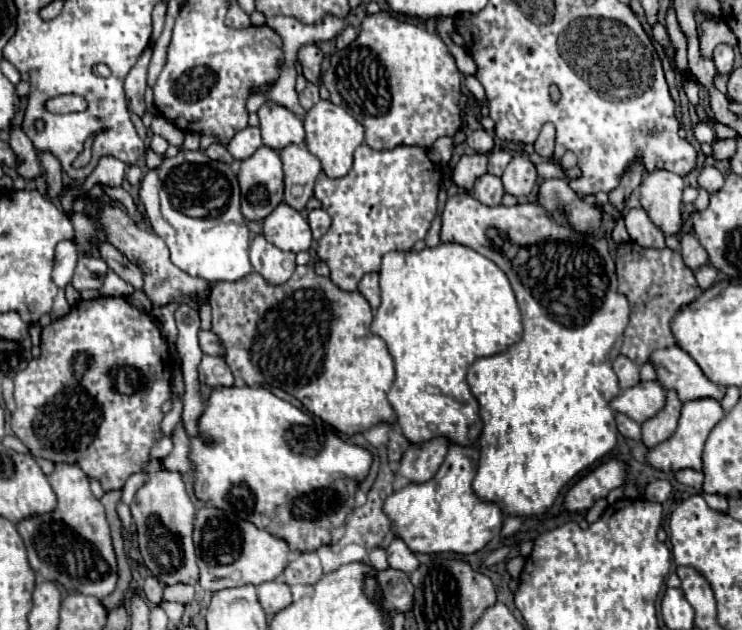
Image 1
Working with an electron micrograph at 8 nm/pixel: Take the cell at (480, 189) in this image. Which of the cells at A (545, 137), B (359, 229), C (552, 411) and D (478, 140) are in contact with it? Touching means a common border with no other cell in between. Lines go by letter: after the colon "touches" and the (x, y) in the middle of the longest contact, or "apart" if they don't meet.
A: apart
B: apart
C: touches (483, 202)
D: apart

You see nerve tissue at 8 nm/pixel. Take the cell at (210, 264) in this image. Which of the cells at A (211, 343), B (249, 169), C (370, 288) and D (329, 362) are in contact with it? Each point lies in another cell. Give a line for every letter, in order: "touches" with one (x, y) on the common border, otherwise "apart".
A: apart
B: touches (240, 199)
C: apart
D: touches (236, 279)

